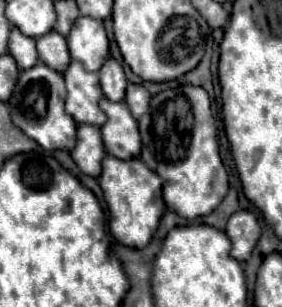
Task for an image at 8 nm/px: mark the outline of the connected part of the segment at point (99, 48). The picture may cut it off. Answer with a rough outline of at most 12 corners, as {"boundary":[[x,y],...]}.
{"boundary":[[79,17],[67,35],[71,59],[99,71],[109,39],[99,19]]}

